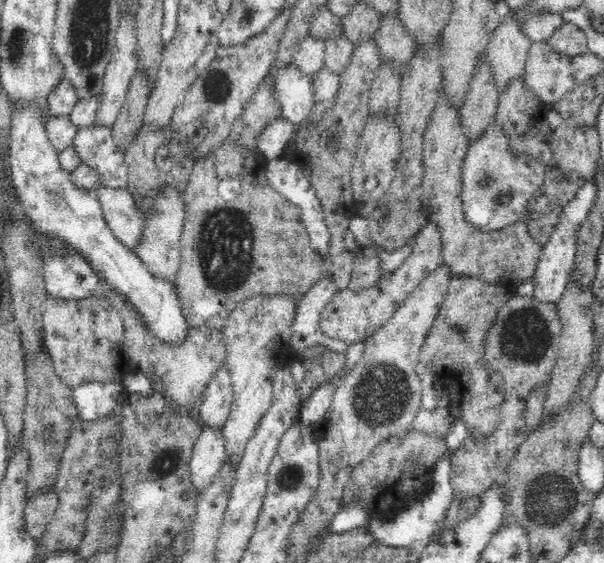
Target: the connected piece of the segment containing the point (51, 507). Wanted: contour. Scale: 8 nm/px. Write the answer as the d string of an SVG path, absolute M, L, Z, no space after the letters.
M51 487L28 500L24 520L27 533L33 536L33 540L39 541L46 532L56 514L58 502L57 491Z

